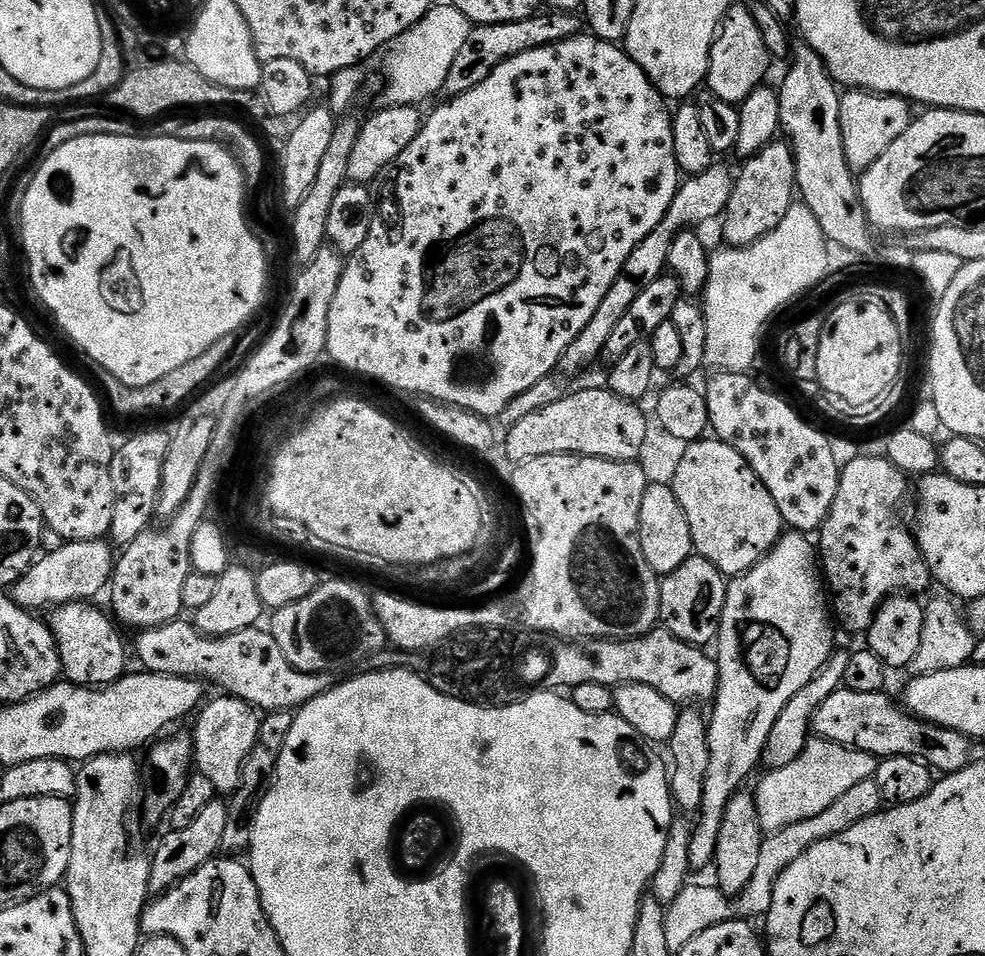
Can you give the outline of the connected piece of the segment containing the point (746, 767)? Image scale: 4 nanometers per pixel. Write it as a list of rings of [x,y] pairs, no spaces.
[[[785,531],[776,545],[750,570],[740,576],[733,576],[728,583],[726,606],[720,619],[719,634],[716,639],[719,666],[719,686],[708,718],[708,745],[710,763],[706,768],[702,802],[696,819],[698,824],[691,829],[688,840],[688,865],[691,871],[708,869],[715,861],[718,835],[722,828],[722,818],[730,798],[745,787],[748,775],[762,764],[766,738],[774,730],[774,722],[786,702],[822,670],[822,666],[832,657],[833,621],[830,619],[830,604],[826,599],[826,585],[822,579],[822,569],[818,563],[818,548],[803,532]]]

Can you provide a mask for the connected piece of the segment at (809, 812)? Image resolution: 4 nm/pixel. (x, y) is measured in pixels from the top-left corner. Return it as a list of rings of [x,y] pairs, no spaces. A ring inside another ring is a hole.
[[[809,739],[804,753],[794,758],[790,766],[765,771],[760,785],[754,788],[761,828],[765,833],[777,832],[786,826],[794,826],[794,822],[822,814],[822,810],[826,810],[826,806],[832,805],[837,798],[842,798],[846,790],[858,786],[858,782],[873,779],[877,765],[877,757],[868,752],[859,752],[857,748],[829,740]]]

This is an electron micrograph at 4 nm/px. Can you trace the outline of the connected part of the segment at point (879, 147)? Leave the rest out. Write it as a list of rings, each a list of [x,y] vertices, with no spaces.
[[[848,90],[840,98],[840,125],[842,126],[842,146],[844,147],[844,157],[853,173],[862,174],[906,130],[911,126],[913,118],[911,116],[911,103],[903,100],[901,96],[879,96],[877,92],[861,92],[859,90]]]

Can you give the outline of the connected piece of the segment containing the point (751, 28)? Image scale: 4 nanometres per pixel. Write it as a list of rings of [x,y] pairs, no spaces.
[[[740,2],[733,3],[728,9],[727,16],[720,24],[720,31],[716,33],[716,40],[710,50],[708,63],[707,91],[712,92],[722,102],[739,105],[758,87],[765,83],[768,67],[774,64],[771,53],[768,52],[758,24],[752,16],[749,7],[743,8]]]

